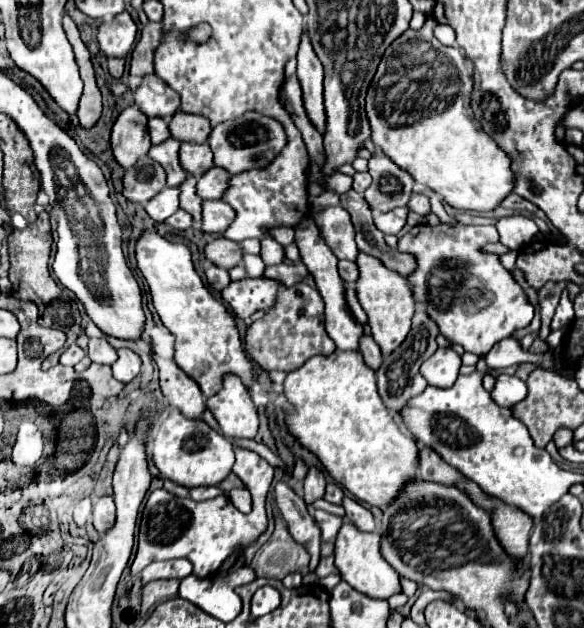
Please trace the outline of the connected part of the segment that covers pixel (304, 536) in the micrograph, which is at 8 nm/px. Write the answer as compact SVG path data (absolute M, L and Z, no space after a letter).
M279 480L275 486L275 502L281 510L283 520L287 522L287 528L289 528L293 540L297 544L305 546L305 550L311 555L309 572L303 576L302 584L318 584L319 578L314 570L319 563L319 544L321 544L319 526L307 512L305 500L297 492L293 492L285 480Z

